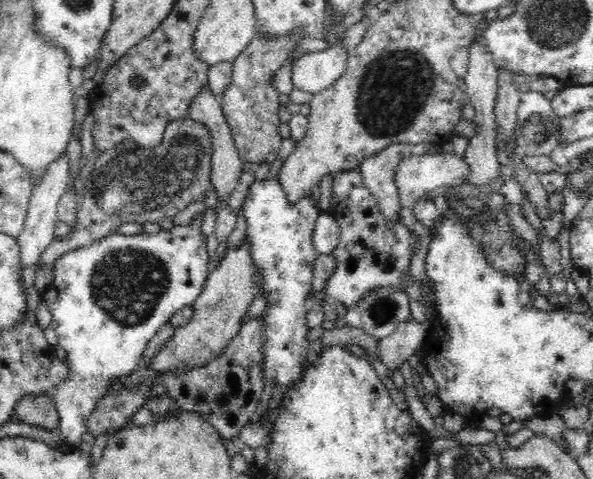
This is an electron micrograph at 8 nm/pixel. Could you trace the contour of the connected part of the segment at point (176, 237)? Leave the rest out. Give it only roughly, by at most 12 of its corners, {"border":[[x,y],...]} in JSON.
{"border":[[204,212],[56,260],[42,292],[67,352],[52,395],[80,447],[110,384],[192,307]]}

